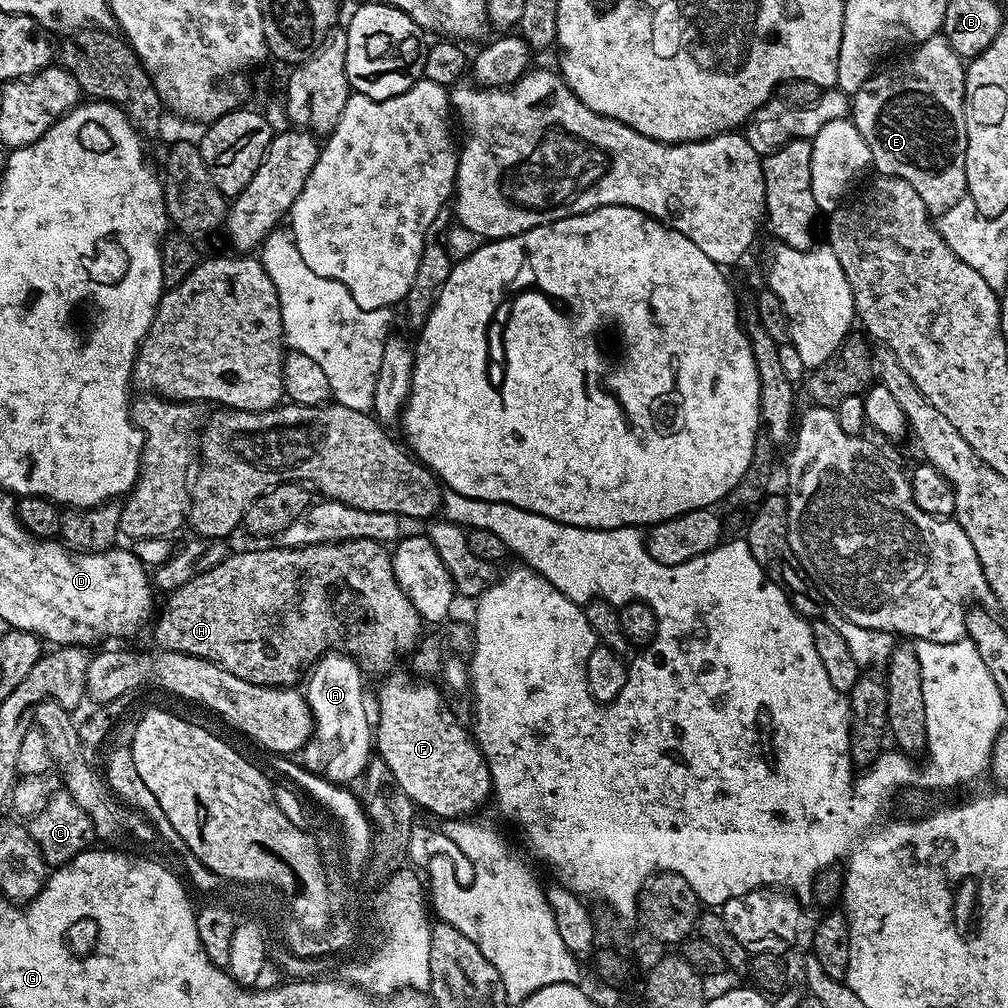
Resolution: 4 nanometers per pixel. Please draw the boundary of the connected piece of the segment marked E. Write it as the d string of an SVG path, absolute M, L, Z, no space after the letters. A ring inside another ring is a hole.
M942 34L926 38L926 42L915 45L908 54L909 56L901 64L896 64L893 68L881 67L873 72L872 77L855 92L851 97L850 119L856 125L858 134L862 134L866 146L870 146L872 168L875 171L878 170L877 173L880 176L897 176L910 182L910 186L914 186L914 190L918 190L918 198L922 198L922 202L926 202L929 213L943 214L951 210L954 202L962 199L968 191L966 186L966 118L964 117L964 69L966 64L954 50L954 46L950 46L950 42Z

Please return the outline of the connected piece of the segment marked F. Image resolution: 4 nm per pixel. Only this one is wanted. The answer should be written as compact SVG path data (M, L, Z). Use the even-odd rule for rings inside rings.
M389 671L381 679L385 680L381 682L380 693L376 696L380 703L380 717L374 720L374 748L379 759L386 762L392 783L411 798L417 809L425 808L440 816L441 821L471 817L487 800L489 803L492 796L490 770L484 755L480 753L480 745L476 743L473 733L469 729L467 732L456 721L451 706L432 682L421 682L411 671L396 671Z

